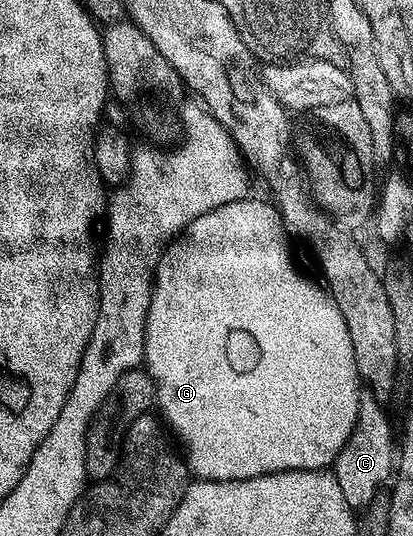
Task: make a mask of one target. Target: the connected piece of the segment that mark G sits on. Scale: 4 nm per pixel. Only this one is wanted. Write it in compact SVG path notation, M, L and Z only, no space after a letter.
M250 200L233 201L208 211L208 215L200 215L200 219L192 219L192 223L188 223L188 227L163 251L154 269L154 288L150 290L142 352L144 368L154 381L156 405L162 408L164 421L166 416L169 432L176 441L178 436L179 446L182 444L186 448L184 460L191 474L203 481L239 481L293 469L326 469L333 466L338 452L344 443L348 443L348 435L352 435L352 427L358 418L360 378L352 355L352 339L348 339L348 327L344 327L344 315L340 315L336 303L317 280L309 281L294 266L290 258L291 242L277 208L269 200Z

